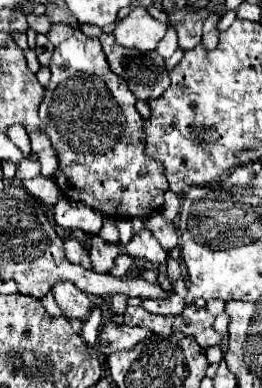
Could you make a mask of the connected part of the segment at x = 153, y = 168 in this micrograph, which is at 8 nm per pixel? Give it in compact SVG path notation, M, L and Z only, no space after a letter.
M64 23L52 25L46 37L54 45L54 53L48 65L52 79L46 87L44 101L40 105L40 119L42 129L44 133L48 133L60 163L52 179L66 197L80 201L110 219L146 219L156 211L162 211L164 191L168 189L164 167L144 155L144 129L140 129L142 117L134 109L136 97L128 89L128 83L108 69L106 55L98 37L88 37L80 29L74 29Z

